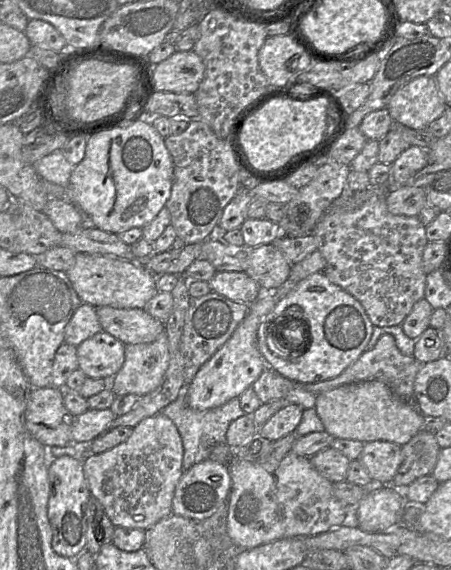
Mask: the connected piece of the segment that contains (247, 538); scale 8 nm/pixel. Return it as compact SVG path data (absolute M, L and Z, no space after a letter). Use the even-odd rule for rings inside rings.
M290 452L276 469L268 471L259 462L233 455L227 467L232 479L227 531L240 549L284 538L315 536L348 520L349 507L334 496L333 483L313 467L310 458ZM298 510L308 515L306 520L298 517Z

